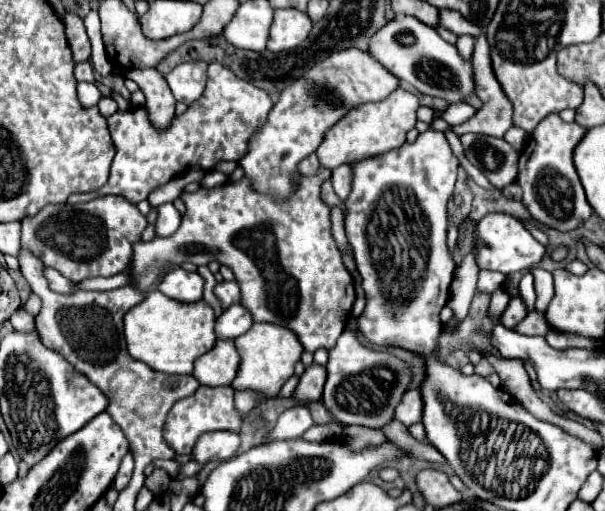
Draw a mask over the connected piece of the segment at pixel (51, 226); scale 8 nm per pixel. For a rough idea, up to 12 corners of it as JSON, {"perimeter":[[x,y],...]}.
{"perimeter":[[123,196],[21,220],[21,248],[71,282],[115,276],[147,218]]}

